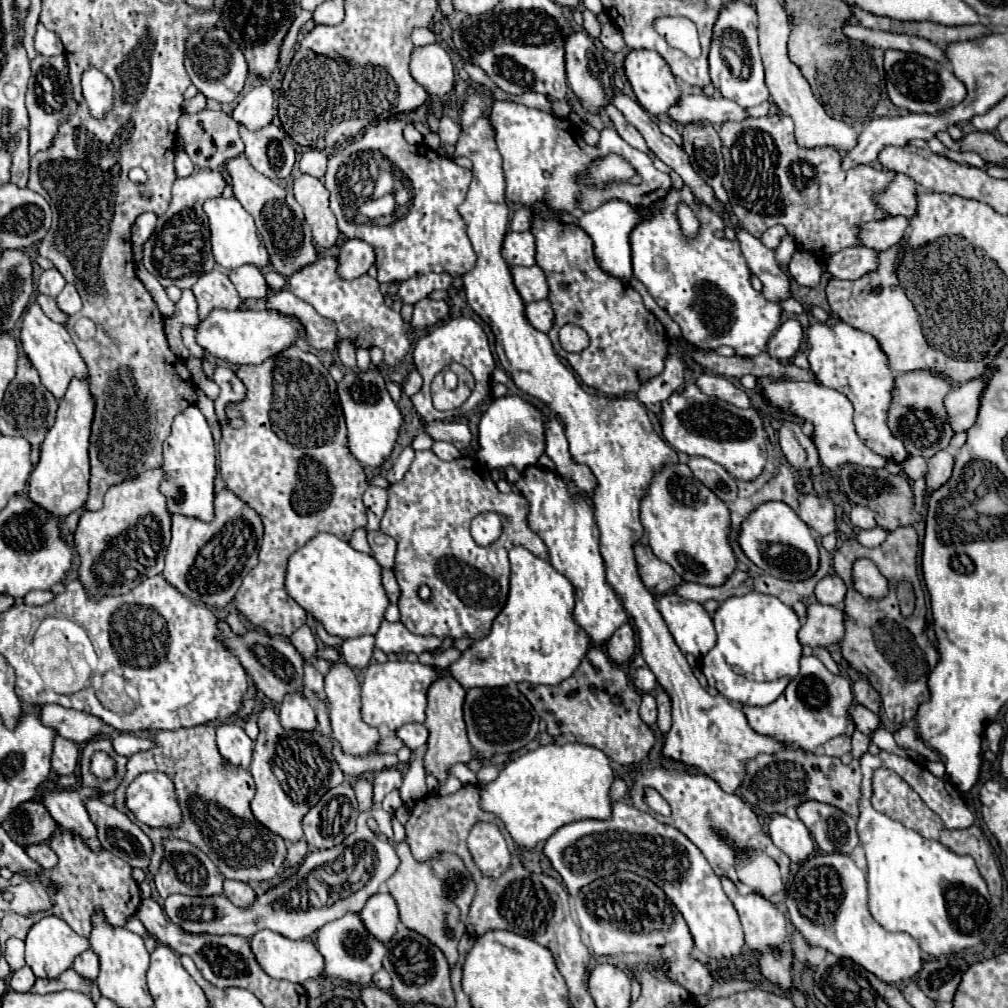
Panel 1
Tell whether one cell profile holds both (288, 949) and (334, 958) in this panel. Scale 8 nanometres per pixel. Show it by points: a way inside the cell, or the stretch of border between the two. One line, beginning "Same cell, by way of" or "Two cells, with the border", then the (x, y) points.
Two cells, with the border (302, 984), (308, 979), (319, 977), (323, 973), (324, 958), (321, 956), (321, 952), (319, 952), (314, 940)

